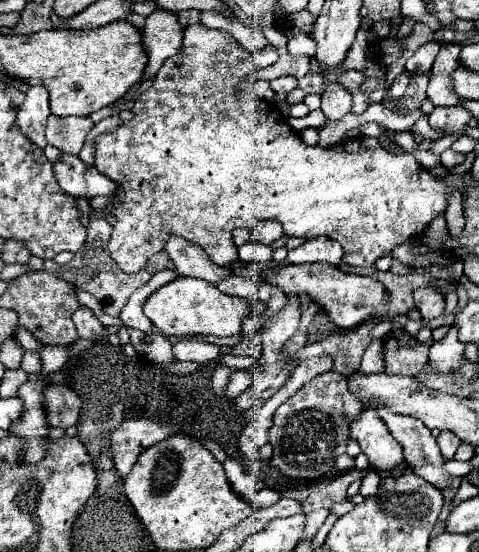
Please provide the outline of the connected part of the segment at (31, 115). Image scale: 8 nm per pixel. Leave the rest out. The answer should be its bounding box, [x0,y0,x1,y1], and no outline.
[17,86,49,148]

